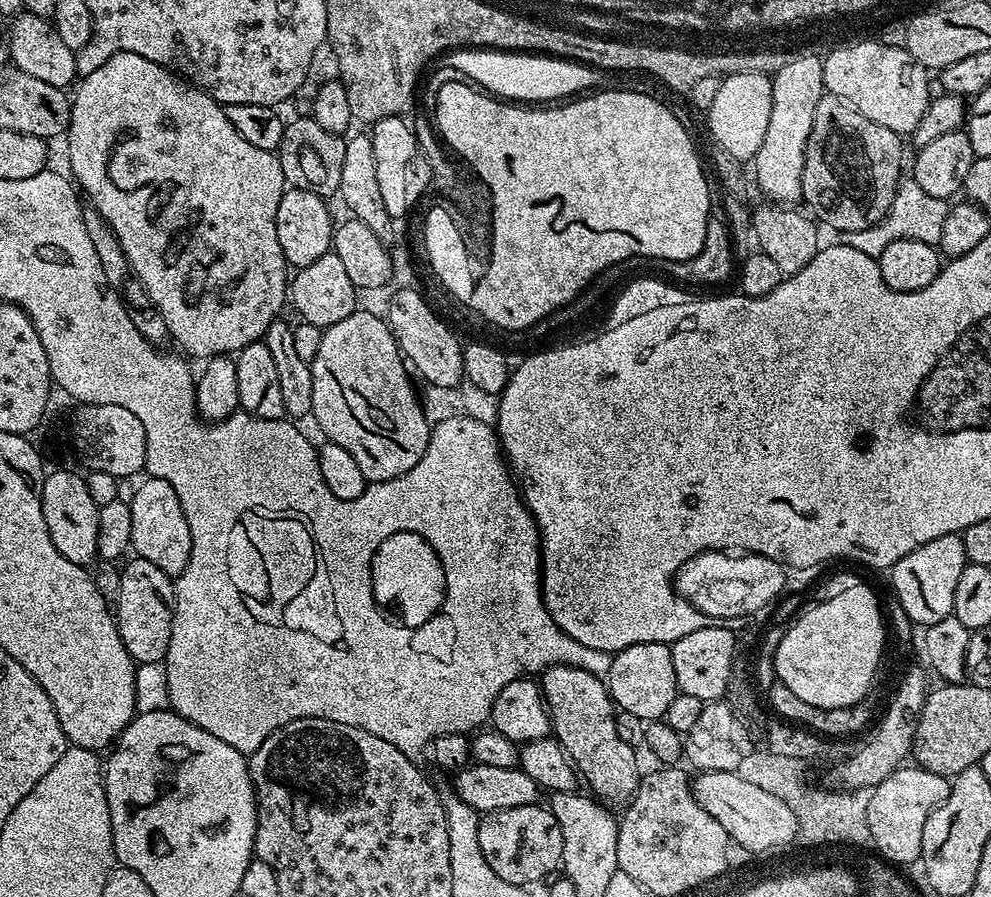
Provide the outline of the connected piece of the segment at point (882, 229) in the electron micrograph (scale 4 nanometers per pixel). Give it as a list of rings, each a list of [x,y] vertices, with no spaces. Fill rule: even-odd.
[[[908,178],[896,187],[894,202],[890,204],[890,210],[886,214],[886,218],[882,218],[882,222],[878,222],[866,230],[837,232],[834,240],[837,244],[854,246],[854,250],[862,250],[862,254],[877,258],[882,254],[882,250],[886,250],[886,246],[890,246],[890,242],[899,240],[917,240],[939,245],[942,238],[942,226],[946,223],[949,207],[949,201],[933,198],[930,194],[926,194],[926,190],[922,190],[922,186],[918,186],[918,182]]]

